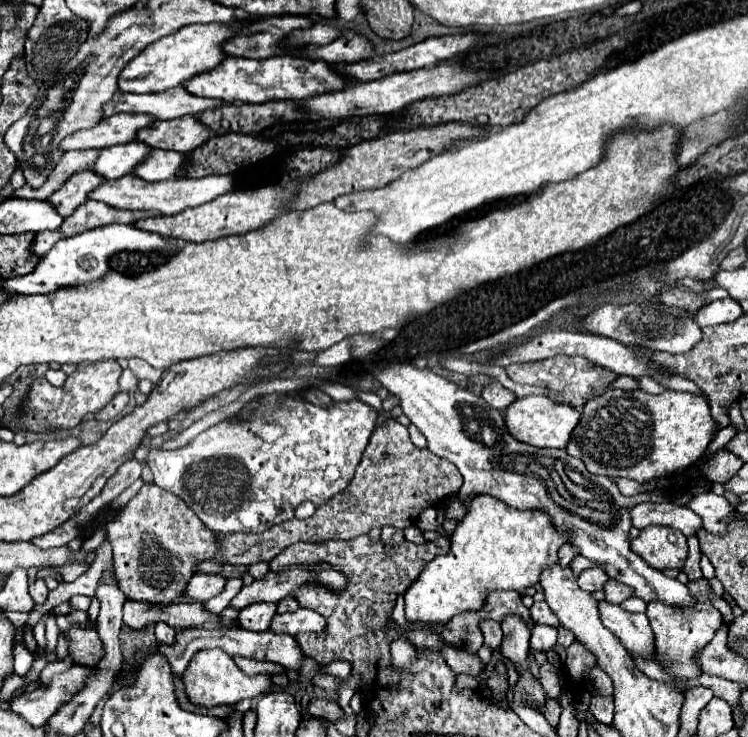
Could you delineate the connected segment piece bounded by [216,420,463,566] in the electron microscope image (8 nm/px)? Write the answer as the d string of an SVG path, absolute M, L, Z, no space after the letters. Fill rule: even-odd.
M388 420L386 424L380 424L378 430L372 434L370 444L356 468L354 480L348 484L340 496L336 494L332 500L328 500L324 506L320 506L312 518L308 520L288 520L278 526L268 528L262 534L252 532L240 532L240 534L218 534L218 554L216 560L224 560L226 564L256 564L256 562L270 562L274 556L278 556L284 548L288 548L294 542L328 542L328 540L350 540L360 534L368 534L370 528L378 526L394 526L394 528L408 528L418 520L418 514L430 506L438 506L438 500L444 500L448 496L454 496L456 490L462 486L462 476L458 469L444 458L432 454L430 450L418 450L408 436L408 428L398 424L396 420Z

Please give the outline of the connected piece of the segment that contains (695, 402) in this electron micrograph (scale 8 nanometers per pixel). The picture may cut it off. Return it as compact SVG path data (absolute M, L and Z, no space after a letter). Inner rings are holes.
M610 390L604 396L586 402L580 422L566 444L566 452L580 458L596 476L622 476L636 482L648 482L676 476L694 464L708 448L714 428L716 422L702 396L674 390L666 390L658 396L644 390Z

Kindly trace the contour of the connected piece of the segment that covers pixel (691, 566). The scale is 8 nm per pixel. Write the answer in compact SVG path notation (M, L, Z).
M688 536L688 548L690 548L690 552L688 552L688 560L686 560L686 564L684 564L684 572L686 572L686 576L690 578L690 580L696 580L696 578L700 578L702 576L702 572L700 572L700 546L698 546L698 538L696 536Z

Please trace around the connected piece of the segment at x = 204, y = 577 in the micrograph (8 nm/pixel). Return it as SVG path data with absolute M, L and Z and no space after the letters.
M194 574L188 592L184 592L184 598L194 598L200 602L206 602L214 596L218 596L226 586L226 576L224 574Z

